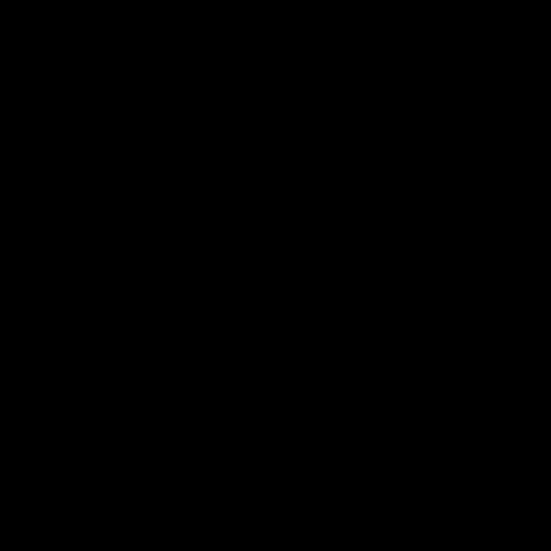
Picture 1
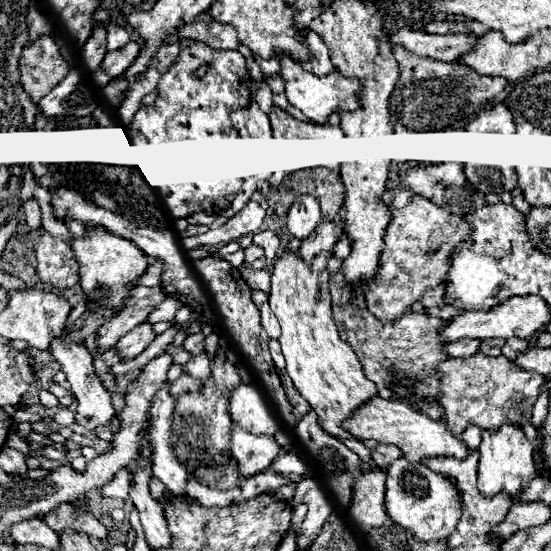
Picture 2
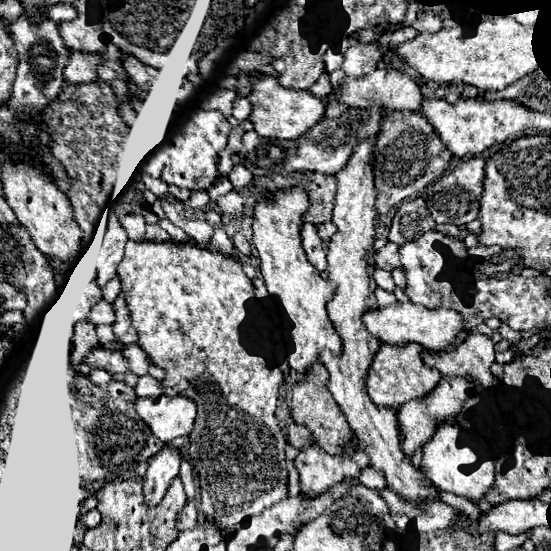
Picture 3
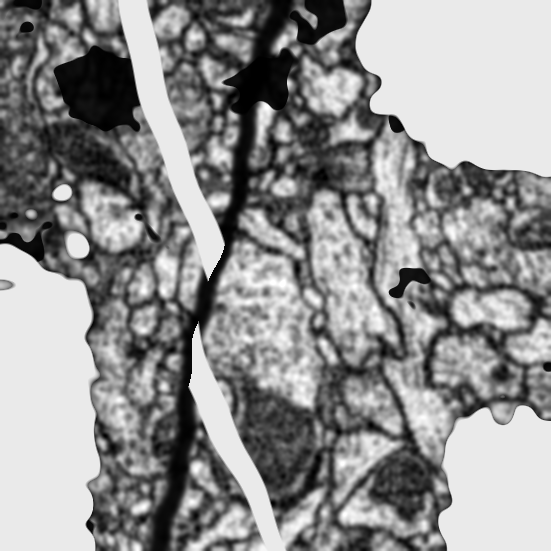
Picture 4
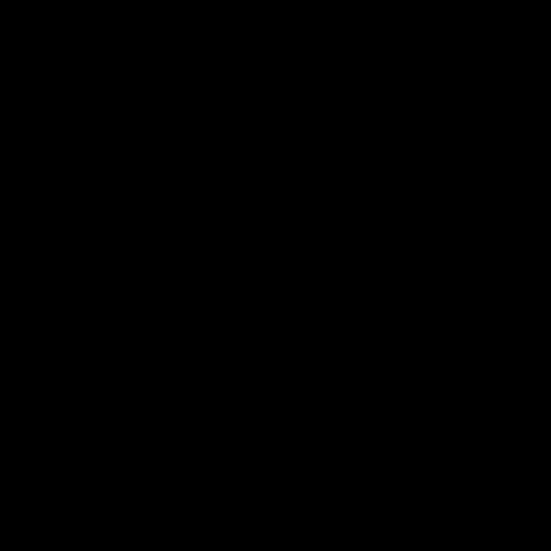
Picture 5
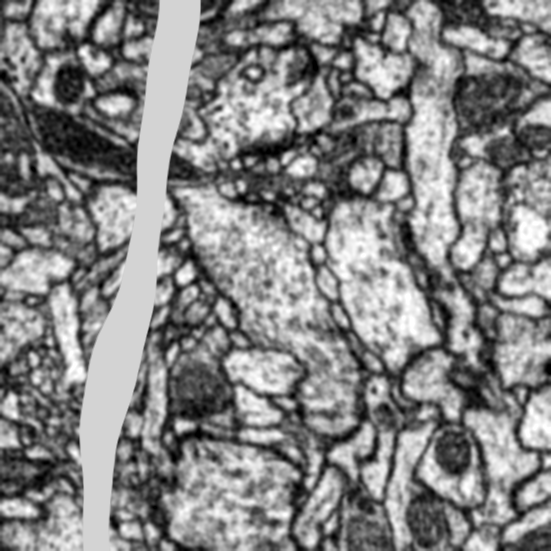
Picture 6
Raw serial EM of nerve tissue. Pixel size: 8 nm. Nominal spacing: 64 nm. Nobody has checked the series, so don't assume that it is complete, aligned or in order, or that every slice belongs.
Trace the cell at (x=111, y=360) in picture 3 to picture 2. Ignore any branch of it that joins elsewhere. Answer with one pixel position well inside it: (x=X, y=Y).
(x=195, y=342)

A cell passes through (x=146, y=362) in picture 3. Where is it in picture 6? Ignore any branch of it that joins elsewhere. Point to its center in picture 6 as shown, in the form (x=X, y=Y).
(x=222, y=307)

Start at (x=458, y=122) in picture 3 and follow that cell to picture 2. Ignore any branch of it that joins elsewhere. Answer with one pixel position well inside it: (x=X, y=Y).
(x=494, y=56)

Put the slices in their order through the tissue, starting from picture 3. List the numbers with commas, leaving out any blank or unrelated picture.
3, 4, 6, 2

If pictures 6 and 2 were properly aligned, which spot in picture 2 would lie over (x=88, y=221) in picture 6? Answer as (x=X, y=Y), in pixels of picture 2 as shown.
(x=68, y=256)

